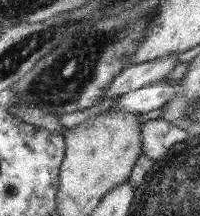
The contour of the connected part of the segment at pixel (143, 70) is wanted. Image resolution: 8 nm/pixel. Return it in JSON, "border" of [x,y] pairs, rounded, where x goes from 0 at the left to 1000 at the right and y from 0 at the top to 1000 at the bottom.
{"border":[[[850,250],[850,259],[790,269],[790,278],[740,278],[740,287],[710,287],[710,296],[640,296],[570,361],[560,389],[540,403],[540,421],[510,426],[500,472],[810,375],[870,319],[880,296],[890,296],[890,250]]]}

